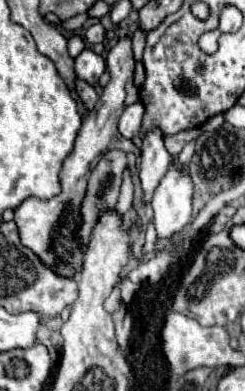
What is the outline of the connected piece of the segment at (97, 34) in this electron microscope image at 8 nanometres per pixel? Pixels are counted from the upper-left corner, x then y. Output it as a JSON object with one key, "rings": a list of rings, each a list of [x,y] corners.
{"rings":[[[101,23],[91,25],[91,27],[87,29],[87,33],[85,33],[85,39],[87,39],[89,43],[93,43],[93,45],[95,45],[95,43],[101,43],[103,37],[105,37],[105,29],[103,29]]]}

